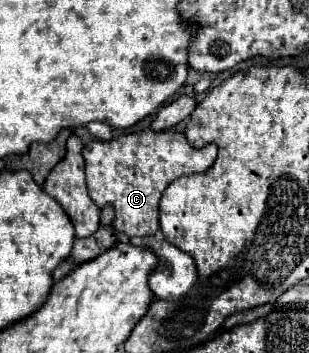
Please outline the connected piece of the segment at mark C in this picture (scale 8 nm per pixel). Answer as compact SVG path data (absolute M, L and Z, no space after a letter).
M146 129L142 133L122 135L122 137L112 139L112 141L90 141L82 149L82 155L84 155L84 161L86 161L86 183L88 183L88 191L90 191L92 201L98 207L112 205L114 207L112 227L116 231L128 235L128 237L154 235L158 231L158 203L160 203L164 189L174 179L178 179L182 175L204 173L214 163L216 153L218 153L218 147L214 143L210 143L202 149L196 149L186 141L186 137L182 133L176 133L176 131L154 133L150 129Z

